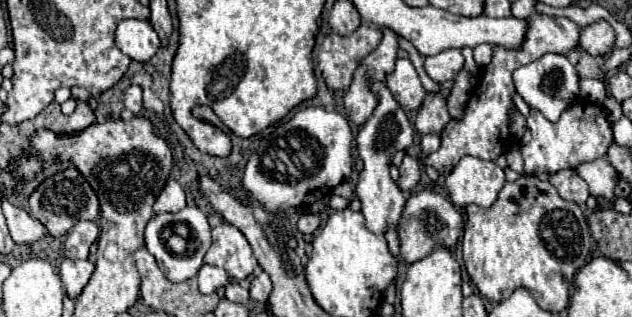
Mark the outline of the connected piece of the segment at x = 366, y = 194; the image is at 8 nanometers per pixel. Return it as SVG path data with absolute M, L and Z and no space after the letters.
M375 82L373 90L379 96L379 104L373 116L359 128L359 134L355 138L359 158L363 160L363 172L359 174L355 194L361 200L361 212L365 216L365 226L375 234L385 234L387 230L397 230L405 202L407 202L399 186L389 176L391 158L397 150L405 150L413 144L413 126L407 120L403 108L395 102L393 94L383 82Z

